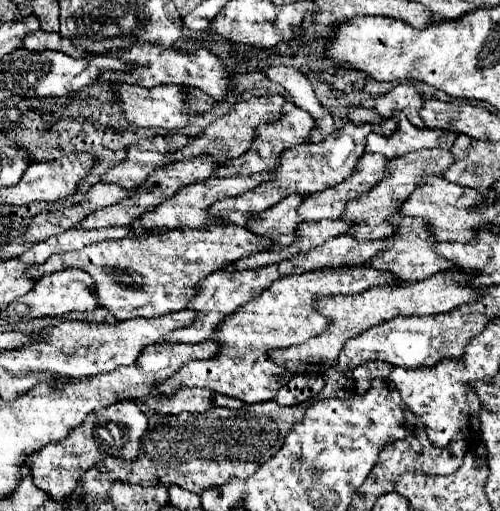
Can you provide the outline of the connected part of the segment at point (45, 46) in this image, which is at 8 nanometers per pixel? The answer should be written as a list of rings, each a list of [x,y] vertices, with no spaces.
[[[44,30],[30,32],[24,38],[24,46],[28,50],[60,50],[60,52],[66,52],[66,54],[76,56],[76,58],[80,58],[80,56],[86,54],[86,50],[80,50],[74,44],[70,44],[68,38],[62,38],[56,32],[44,32]]]

